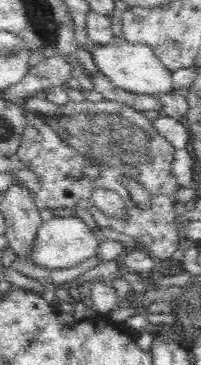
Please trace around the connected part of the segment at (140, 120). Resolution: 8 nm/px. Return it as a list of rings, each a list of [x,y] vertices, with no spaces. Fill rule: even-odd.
[[[30,95],[23,100],[22,107],[29,126],[35,126],[43,140],[38,156],[28,163],[28,168],[38,173],[42,181],[42,190],[33,196],[37,209],[87,208],[94,221],[102,224],[102,227],[107,226],[130,236],[138,247],[146,248],[154,257],[170,258],[180,242],[176,219],[181,209],[172,204],[172,194],[180,187],[176,184],[177,178],[171,174],[176,148],[153,129],[153,116],[134,110],[133,106],[105,99],[99,103],[85,99],[81,102],[69,100],[66,104],[54,104]],[[86,163],[100,165],[104,176],[96,182],[90,182],[81,174],[81,168]],[[123,174],[136,177],[152,193],[152,208],[135,208],[126,189],[119,183]],[[100,188],[117,192],[121,196],[126,211],[124,220],[113,218],[96,207],[92,196]]]

